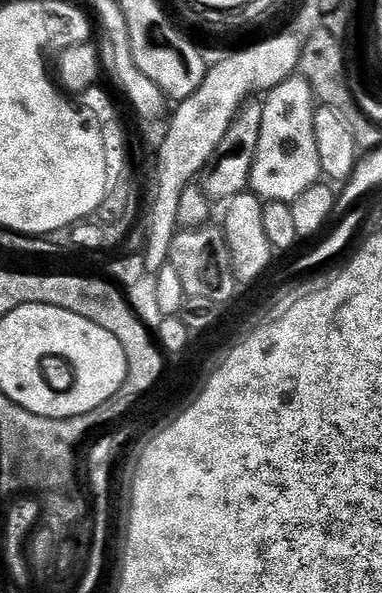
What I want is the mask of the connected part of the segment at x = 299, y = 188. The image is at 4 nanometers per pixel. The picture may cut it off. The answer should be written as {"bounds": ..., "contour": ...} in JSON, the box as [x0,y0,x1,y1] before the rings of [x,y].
{"bounds":[251,75,321,202],"contour":[[[293,75],[269,89],[263,98],[262,127],[258,135],[258,147],[252,160],[251,192],[265,202],[294,202],[307,188],[321,180],[318,143],[314,139],[314,98],[310,83],[304,77]]]}

